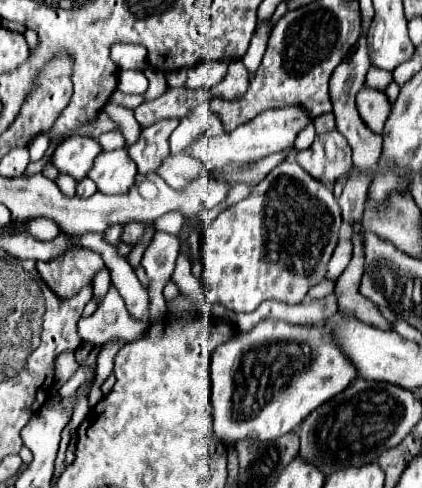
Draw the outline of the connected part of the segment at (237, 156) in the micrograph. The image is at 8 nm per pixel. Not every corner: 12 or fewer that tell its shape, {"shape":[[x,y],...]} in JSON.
{"shape":[[269,109],[231,133],[197,139],[207,169],[293,147],[313,119]]}

